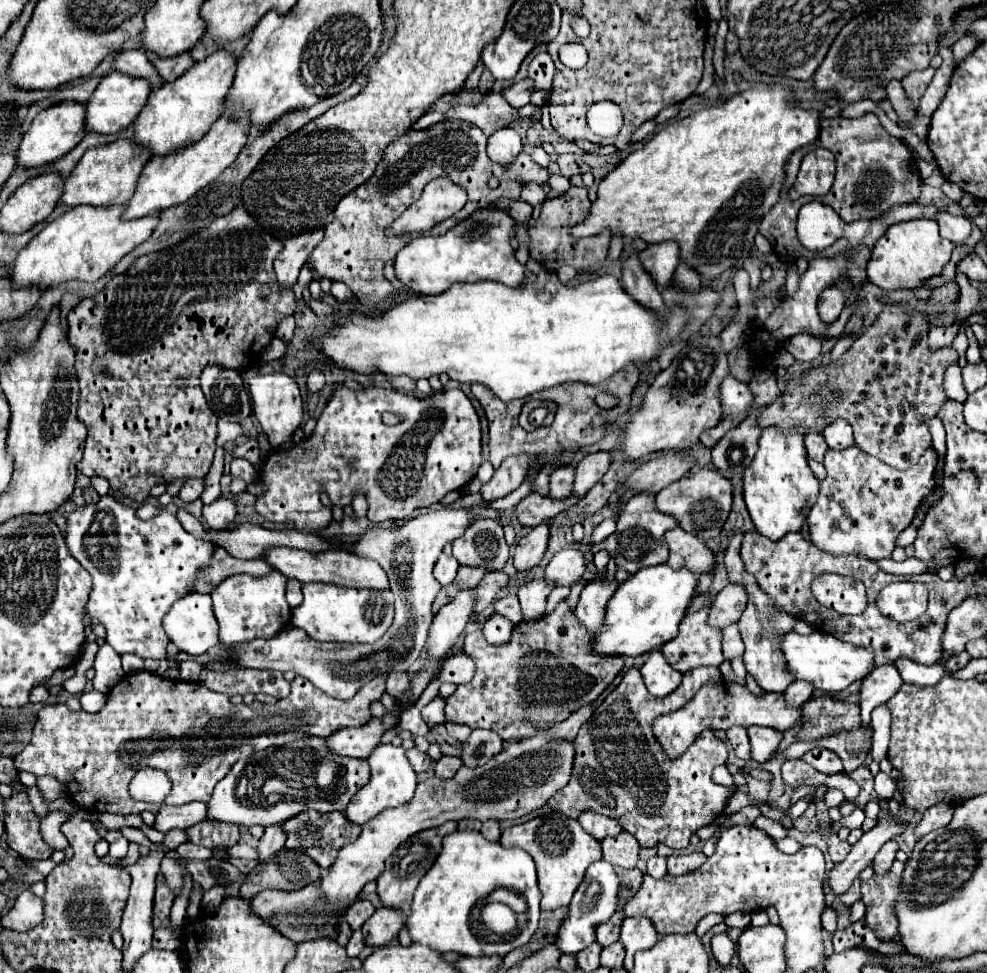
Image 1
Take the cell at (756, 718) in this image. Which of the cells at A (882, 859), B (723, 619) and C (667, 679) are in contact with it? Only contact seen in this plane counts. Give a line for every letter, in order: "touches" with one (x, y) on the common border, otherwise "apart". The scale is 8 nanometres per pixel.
A: apart
B: apart
C: apart

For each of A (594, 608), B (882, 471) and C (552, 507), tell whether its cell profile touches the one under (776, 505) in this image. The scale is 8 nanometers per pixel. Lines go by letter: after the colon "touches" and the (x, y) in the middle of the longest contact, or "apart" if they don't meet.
A: apart
B: touches (816, 495)
C: apart

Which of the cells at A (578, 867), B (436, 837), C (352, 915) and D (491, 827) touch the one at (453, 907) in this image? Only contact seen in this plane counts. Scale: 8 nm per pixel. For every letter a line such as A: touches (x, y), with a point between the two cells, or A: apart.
A: touches (534, 864)
B: touches (429, 868)
C: apart
D: touches (487, 839)

